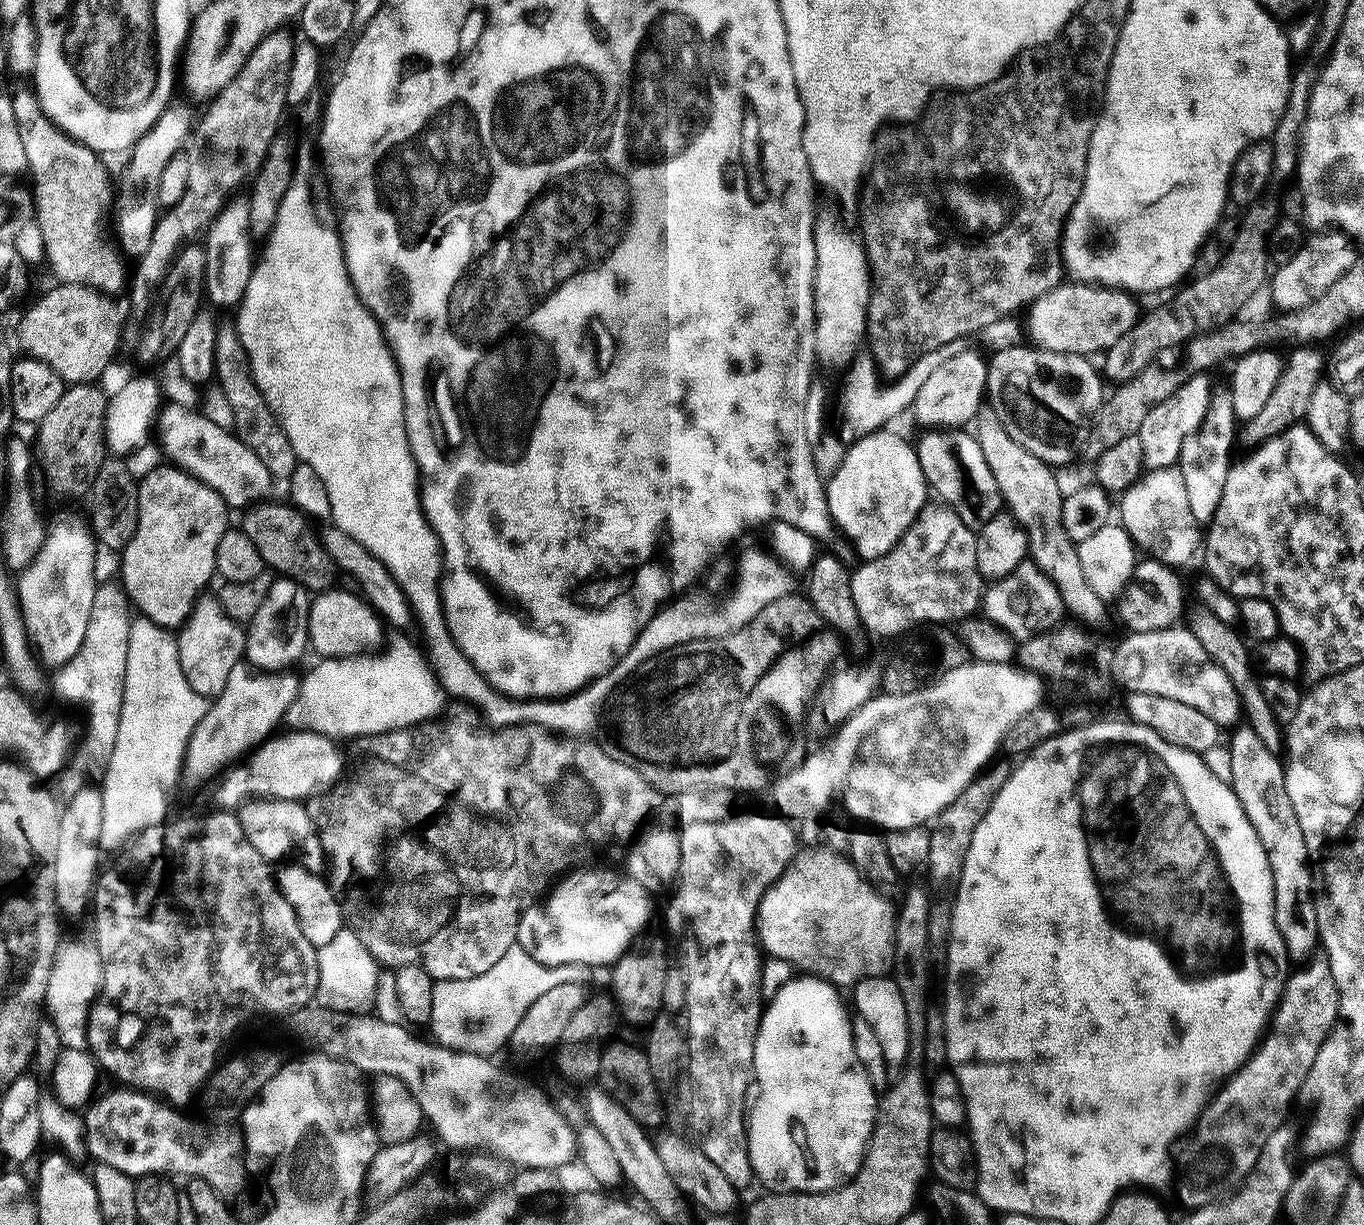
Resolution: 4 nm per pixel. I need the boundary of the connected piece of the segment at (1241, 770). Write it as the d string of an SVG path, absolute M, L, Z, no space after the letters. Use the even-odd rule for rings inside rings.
M1251 728L1231 733L1228 747L1232 761L1232 780L1229 784L1267 850L1275 888L1275 924L1284 942L1288 941L1288 936L1304 936L1304 952L1292 952L1289 959L1307 959L1319 941L1317 907L1310 898L1312 876L1306 862L1310 851L1304 842L1292 801L1286 793L1285 776L1275 751L1266 748ZM1284 900L1288 900L1288 904L1284 904Z

